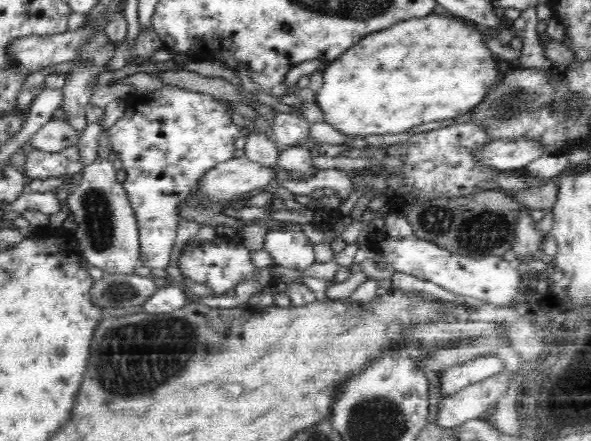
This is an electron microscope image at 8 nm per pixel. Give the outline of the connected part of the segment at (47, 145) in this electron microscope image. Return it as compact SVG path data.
M49 123L28 140L26 144L32 145L33 150L55 153L77 146L80 133L70 124Z

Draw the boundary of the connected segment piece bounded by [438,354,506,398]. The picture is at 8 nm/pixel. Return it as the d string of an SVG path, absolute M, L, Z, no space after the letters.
M486 354L474 360L450 367L439 374L441 398L454 396L461 388L487 379L506 368L505 363L498 355Z

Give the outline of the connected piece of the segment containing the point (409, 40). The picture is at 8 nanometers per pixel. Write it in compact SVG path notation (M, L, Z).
M429 14L420 20L394 23L384 32L366 35L344 54L331 61L323 72L324 86L318 92L318 104L324 112L324 122L344 134L396 134L408 128L466 114L484 100L484 92L496 84L500 72L492 52L486 48L482 34L456 18Z

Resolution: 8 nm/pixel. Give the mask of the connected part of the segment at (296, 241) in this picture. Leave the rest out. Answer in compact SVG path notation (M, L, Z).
M302 229L268 231L263 245L276 265L282 265L288 269L304 271L315 262L313 244L304 235Z

